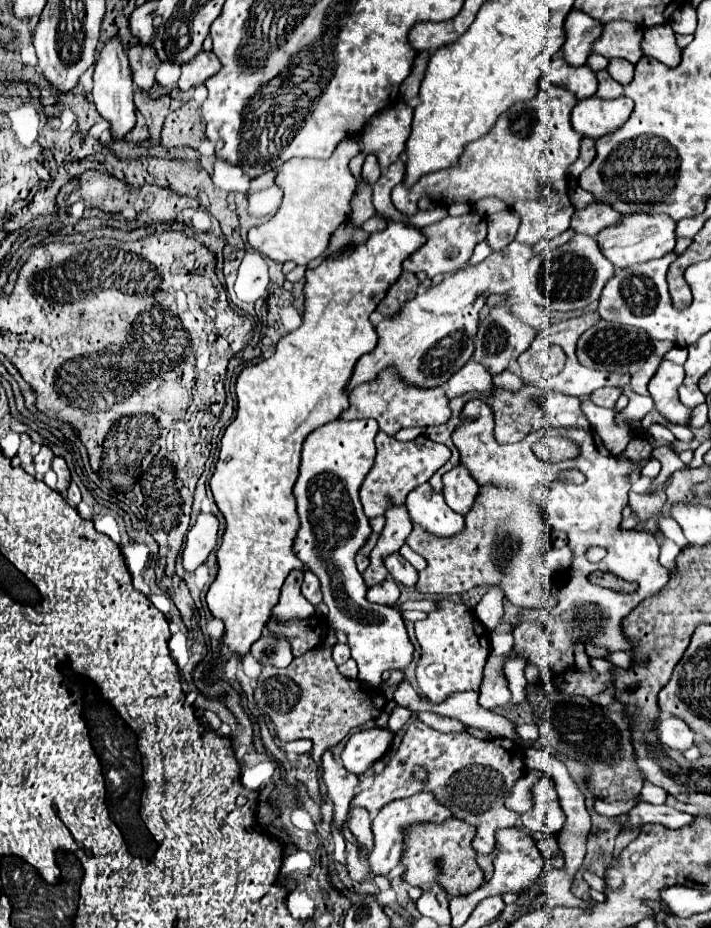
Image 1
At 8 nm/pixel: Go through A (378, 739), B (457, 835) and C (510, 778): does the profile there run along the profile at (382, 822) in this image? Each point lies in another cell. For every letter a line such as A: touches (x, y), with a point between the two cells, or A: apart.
A: apart
B: touches (412, 824)
C: touches (417, 793)

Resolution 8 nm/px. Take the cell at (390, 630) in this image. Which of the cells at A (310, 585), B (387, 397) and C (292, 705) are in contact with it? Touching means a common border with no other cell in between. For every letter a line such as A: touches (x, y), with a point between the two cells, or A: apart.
A: touches (318, 579)
B: touches (362, 418)
C: touches (367, 682)

